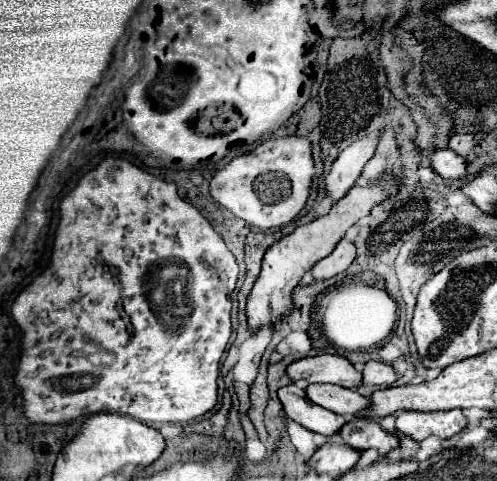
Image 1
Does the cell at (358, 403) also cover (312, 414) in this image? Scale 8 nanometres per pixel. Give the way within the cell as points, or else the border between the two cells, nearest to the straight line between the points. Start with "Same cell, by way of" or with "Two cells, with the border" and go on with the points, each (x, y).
Two cells, with the border (306, 389), (307, 397), (313, 403), (333, 411), (333, 413), (342, 415), (347, 421)

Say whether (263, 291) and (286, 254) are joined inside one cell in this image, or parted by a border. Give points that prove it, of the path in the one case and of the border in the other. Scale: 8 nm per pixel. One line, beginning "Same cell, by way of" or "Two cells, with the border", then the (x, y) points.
Same cell, by way of (280, 273)

